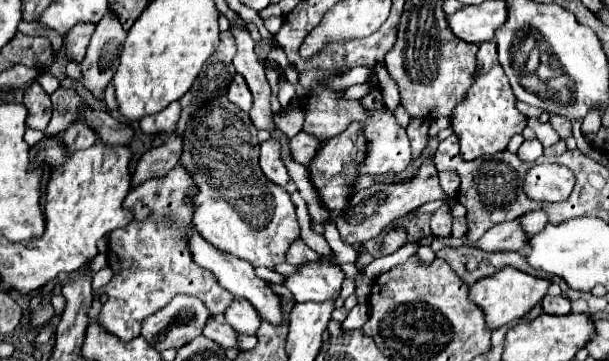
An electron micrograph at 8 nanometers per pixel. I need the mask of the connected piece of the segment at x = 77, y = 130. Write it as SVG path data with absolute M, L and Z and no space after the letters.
M80 121L76 125L70 125L70 129L64 131L62 143L64 143L66 151L72 153L78 149L88 149L88 147L96 145L98 139L96 139L96 133L92 133L92 129L88 129L88 125L84 125L84 121Z

